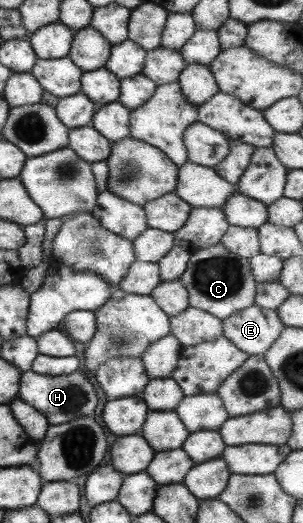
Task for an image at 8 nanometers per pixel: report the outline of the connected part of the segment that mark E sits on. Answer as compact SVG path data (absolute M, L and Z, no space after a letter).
M250 305L221 320L223 336L249 356L263 355L282 332L274 310Z

